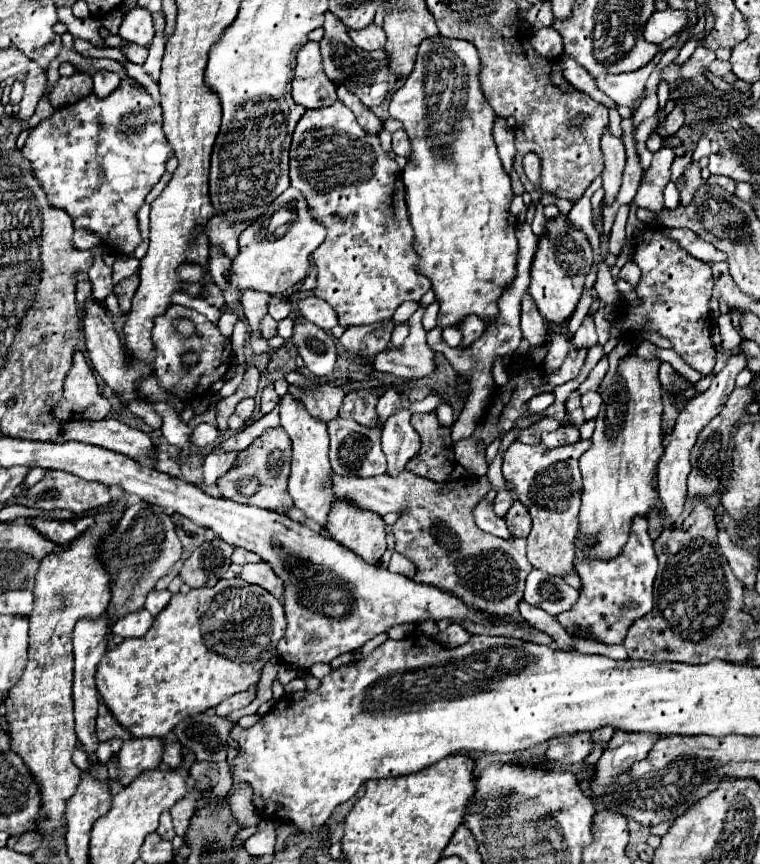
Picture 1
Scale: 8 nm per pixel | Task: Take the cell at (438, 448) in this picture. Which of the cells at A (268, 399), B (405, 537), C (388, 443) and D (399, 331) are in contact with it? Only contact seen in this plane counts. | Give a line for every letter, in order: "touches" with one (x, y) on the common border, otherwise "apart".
A: apart
B: touches (424, 476)
C: touches (419, 438)
D: apart

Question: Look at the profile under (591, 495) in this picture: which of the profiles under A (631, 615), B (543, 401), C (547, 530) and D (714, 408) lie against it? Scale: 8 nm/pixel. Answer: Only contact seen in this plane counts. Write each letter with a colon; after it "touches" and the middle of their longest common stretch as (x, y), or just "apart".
A: touches (596, 541)
B: apart
C: touches (582, 489)
D: touches (662, 507)

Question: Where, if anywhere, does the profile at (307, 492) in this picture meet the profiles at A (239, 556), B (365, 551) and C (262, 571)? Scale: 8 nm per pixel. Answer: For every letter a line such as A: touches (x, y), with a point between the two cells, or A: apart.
A: apart
B: touches (329, 512)
C: apart

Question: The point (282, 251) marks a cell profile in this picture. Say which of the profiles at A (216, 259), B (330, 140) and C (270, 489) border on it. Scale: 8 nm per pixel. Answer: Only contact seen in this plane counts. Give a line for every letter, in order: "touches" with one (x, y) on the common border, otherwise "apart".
A: touches (226, 279)
B: touches (312, 219)
C: apart

